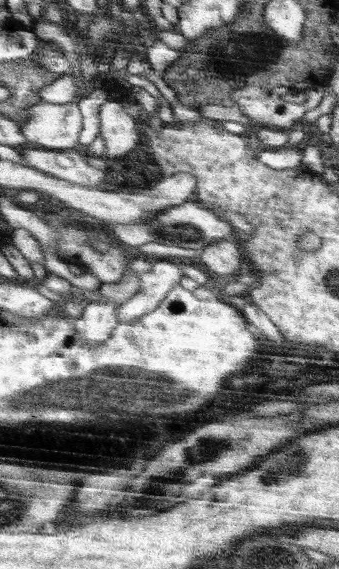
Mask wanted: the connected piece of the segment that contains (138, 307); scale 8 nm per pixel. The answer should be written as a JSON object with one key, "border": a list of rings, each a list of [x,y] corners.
{"border":[[[161,260],[153,263],[151,271],[139,275],[139,286],[133,296],[118,303],[116,309],[118,323],[134,322],[140,316],[153,312],[166,298],[168,292],[176,287],[176,284],[181,284],[184,274],[180,269],[181,265]]]}

